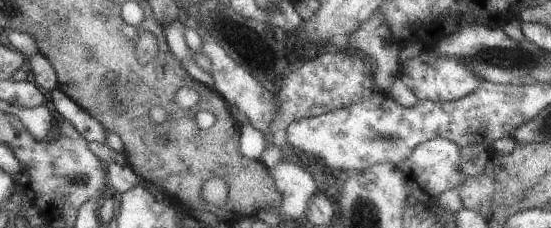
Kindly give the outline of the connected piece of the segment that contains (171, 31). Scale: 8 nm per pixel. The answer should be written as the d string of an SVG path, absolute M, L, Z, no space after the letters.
M170 20L165 23L165 26L162 27L163 34L169 47L169 50L172 52L172 55L178 59L181 63L181 66L184 68L184 71L196 81L203 83L209 88L212 87L211 77L209 73L205 73L192 60L192 52L189 50L189 47L185 44L183 36L183 25L177 20Z

